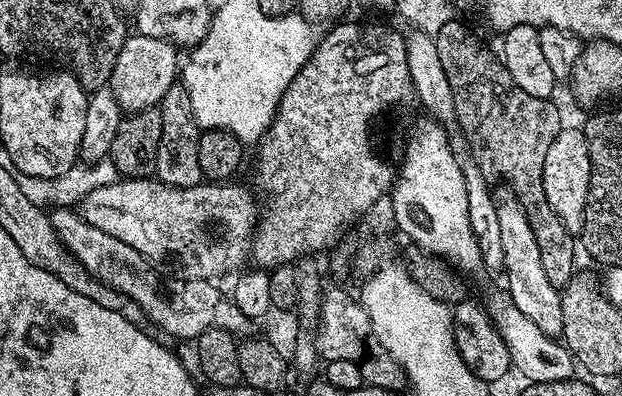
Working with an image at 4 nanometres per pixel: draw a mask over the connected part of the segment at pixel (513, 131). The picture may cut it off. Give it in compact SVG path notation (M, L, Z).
M457 20L445 22L437 34L433 35L433 39L436 53L440 56L440 68L444 68L444 76L448 76L448 84L452 87L456 126L462 129L462 134L470 145L470 154L474 157L471 158L473 165L478 166L487 179L503 178L510 185L509 193L522 205L528 216L528 224L532 224L532 232L536 232L536 244L540 244L540 260L544 264L544 273L548 275L548 284L559 288L567 286L576 273L576 238L562 223L560 216L552 212L544 196L544 155L552 145L552 140L556 140L556 136L564 128L557 104L550 98L531 96L529 92L524 92L524 88L520 88L520 84L512 80L501 61L495 55L493 58L488 51L481 50L477 40Z

